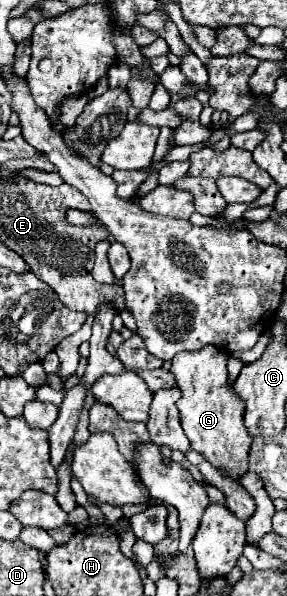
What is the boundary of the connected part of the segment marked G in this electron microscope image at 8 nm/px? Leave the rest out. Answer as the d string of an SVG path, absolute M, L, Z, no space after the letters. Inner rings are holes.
M211 346L199 352L181 352L175 356L171 372L175 374L179 390L183 392L177 408L181 426L191 440L191 448L203 454L203 458L221 470L227 478L243 478L247 474L249 448L253 438L243 424L245 404L227 384L227 354Z

